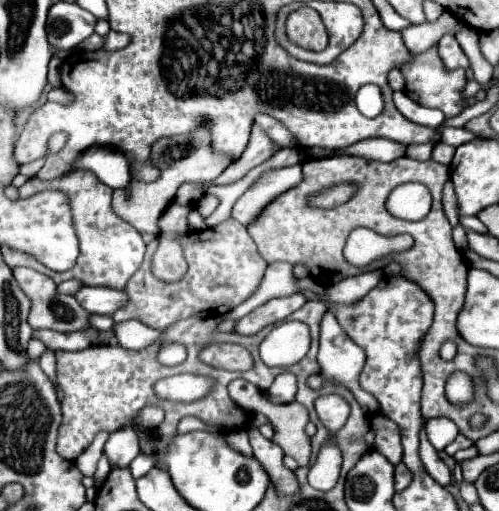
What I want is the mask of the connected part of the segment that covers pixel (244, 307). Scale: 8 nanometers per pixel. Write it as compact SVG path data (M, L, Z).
M287 262L269 264L269 268L265 272L265 278L263 278L263 282L259 286L259 290L249 300L245 300L243 304L239 304L235 310L223 314L221 320L239 320L245 314L249 314L251 310L255 310L257 306L265 304L267 300L277 298L277 296L289 296L289 294L297 292L299 288L307 288L307 290L319 294L319 296L325 296L325 288L319 282L315 282L313 278L297 280L291 274L291 266Z

